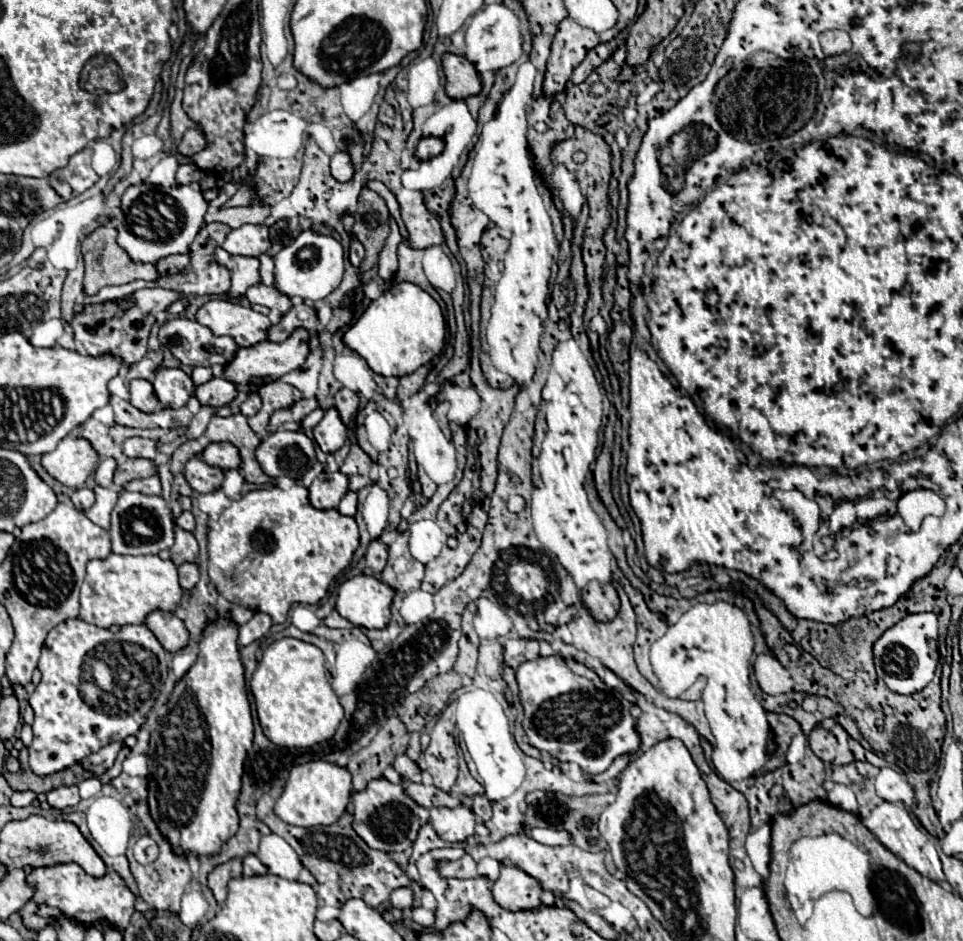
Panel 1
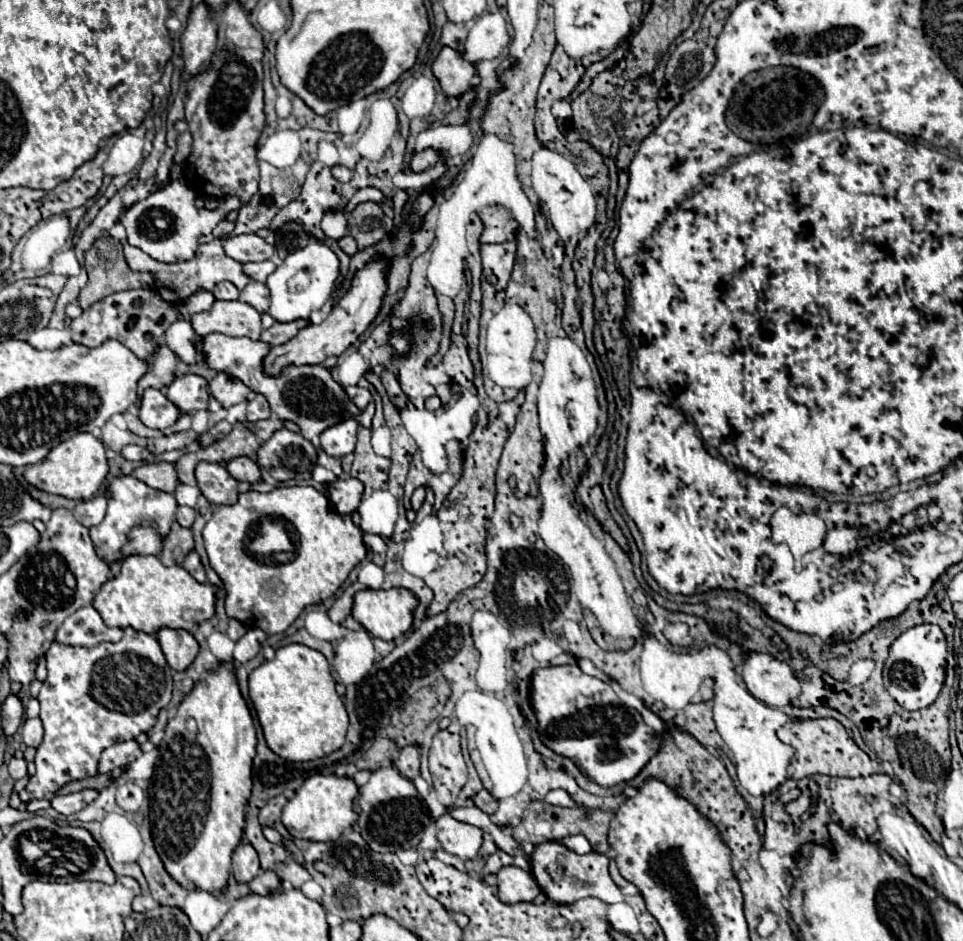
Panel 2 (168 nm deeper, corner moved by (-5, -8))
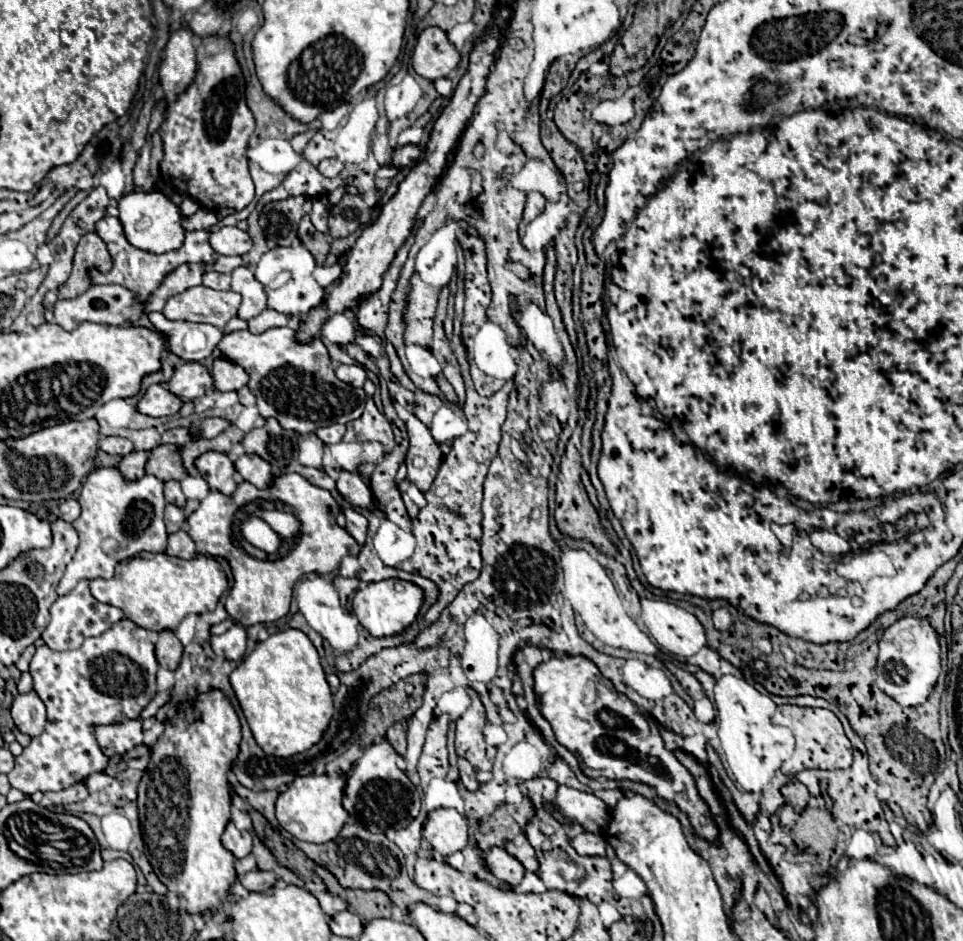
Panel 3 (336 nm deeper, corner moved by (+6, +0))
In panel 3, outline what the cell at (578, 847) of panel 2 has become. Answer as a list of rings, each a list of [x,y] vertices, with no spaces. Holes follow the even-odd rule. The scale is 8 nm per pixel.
[[[582,832],[574,838],[570,838],[572,848],[582,854],[582,856],[604,856],[606,850],[606,840],[600,834],[592,834],[592,832]]]

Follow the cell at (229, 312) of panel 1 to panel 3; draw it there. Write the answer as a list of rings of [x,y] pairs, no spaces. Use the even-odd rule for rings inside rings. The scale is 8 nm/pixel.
[[[194,286],[188,288],[184,294],[170,298],[162,314],[168,320],[184,320],[198,324],[204,322],[224,330],[228,320],[238,314],[240,302],[240,294],[232,290],[220,292],[206,286]]]

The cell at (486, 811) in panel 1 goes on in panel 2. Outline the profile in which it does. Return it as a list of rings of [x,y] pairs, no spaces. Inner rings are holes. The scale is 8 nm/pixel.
[[[479,790],[473,796],[473,802],[477,808],[481,808],[485,814],[493,814],[497,810],[497,800],[487,792],[487,790]]]

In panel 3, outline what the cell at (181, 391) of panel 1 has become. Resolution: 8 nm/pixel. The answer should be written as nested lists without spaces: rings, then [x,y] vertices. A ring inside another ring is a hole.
[[[184,362],[174,370],[174,374],[166,386],[178,398],[194,400],[194,398],[204,396],[206,390],[212,388],[212,376],[198,362]]]

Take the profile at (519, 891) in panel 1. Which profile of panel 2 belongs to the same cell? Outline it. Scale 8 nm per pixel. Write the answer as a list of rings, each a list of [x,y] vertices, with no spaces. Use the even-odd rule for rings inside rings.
[[[503,866],[495,876],[503,902],[531,902],[541,892],[535,878],[523,868]]]

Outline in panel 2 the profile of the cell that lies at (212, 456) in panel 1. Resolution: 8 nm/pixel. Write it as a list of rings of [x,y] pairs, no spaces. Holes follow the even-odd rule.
[[[233,458],[231,462],[227,462],[227,470],[239,482],[261,482],[261,468],[251,458]]]

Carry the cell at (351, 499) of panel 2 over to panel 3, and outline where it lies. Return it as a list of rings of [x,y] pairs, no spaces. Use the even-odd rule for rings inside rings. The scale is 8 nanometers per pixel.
[[[340,470],[338,472],[338,480],[336,480],[336,490],[352,504],[358,508],[374,508],[376,500],[374,494],[370,490],[370,484],[356,472],[346,472]]]

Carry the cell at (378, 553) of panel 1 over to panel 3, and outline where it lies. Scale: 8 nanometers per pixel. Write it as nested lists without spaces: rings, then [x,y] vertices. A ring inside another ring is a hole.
[[[352,508],[344,510],[344,514],[346,514],[346,530],[350,532],[350,536],[360,546],[364,546],[366,544],[366,536],[368,536],[368,520],[362,514],[358,514],[356,510],[352,510]]]

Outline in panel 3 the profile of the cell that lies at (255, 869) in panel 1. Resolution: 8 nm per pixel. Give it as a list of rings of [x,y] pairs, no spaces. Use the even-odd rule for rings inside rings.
[[[252,870],[252,872],[246,872],[240,882],[242,882],[242,886],[244,886],[246,890],[250,890],[250,892],[264,892],[264,890],[268,890],[270,886],[274,886],[276,874],[264,872],[264,870]]]

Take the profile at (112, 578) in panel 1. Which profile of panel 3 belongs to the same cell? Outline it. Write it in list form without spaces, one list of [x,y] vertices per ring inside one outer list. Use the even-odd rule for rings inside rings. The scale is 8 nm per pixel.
[[[140,552],[120,562],[110,580],[96,578],[90,582],[90,592],[98,602],[120,608],[124,612],[124,618],[136,622],[140,628],[154,632],[166,628],[176,630],[184,616],[214,610],[226,588],[228,580],[224,572],[208,556],[182,560],[152,552]]]

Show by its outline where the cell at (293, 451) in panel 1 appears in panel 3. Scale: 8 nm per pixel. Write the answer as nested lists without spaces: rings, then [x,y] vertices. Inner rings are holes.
[[[268,418],[262,428],[254,428],[242,440],[246,454],[264,458],[274,470],[284,470],[298,456],[298,436],[284,430],[276,418]]]

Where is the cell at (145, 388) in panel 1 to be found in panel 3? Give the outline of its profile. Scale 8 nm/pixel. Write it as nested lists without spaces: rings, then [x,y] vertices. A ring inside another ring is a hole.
[[[152,384],[144,392],[144,396],[138,400],[136,408],[140,414],[160,418],[160,416],[176,414],[180,410],[180,406],[182,406],[182,400],[178,396],[174,396],[160,384]]]

